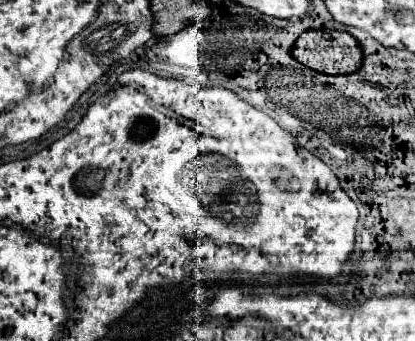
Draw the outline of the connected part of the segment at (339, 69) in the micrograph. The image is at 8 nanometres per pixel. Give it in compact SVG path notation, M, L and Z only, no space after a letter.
M320 29L302 33L292 47L292 57L318 73L342 75L360 69L362 49L350 33Z

